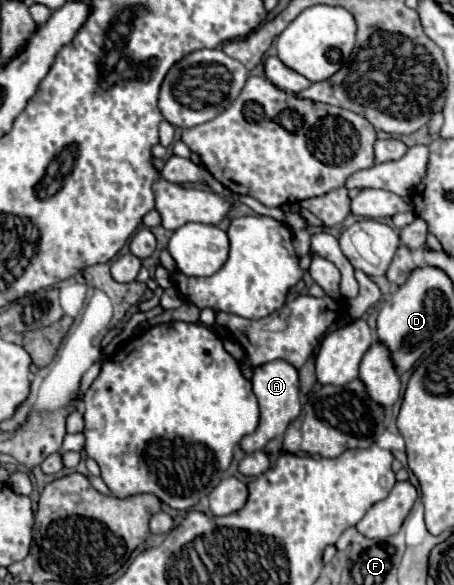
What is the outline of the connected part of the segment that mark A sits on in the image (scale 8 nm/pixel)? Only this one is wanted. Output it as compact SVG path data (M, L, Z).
M276 360L276 362L262 364L262 366L254 366L252 368L252 386L254 386L254 394L256 394L258 404L260 404L260 424L252 434L248 434L240 440L240 448L246 454L262 450L268 444L268 440L272 440L276 436L282 436L286 432L286 428L300 414L298 372L292 364L284 364L282 360Z

